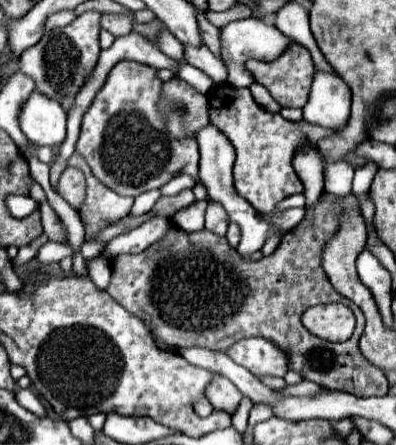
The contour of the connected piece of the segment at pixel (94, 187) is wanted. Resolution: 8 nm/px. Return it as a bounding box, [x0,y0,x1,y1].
[67,154,134,242]

